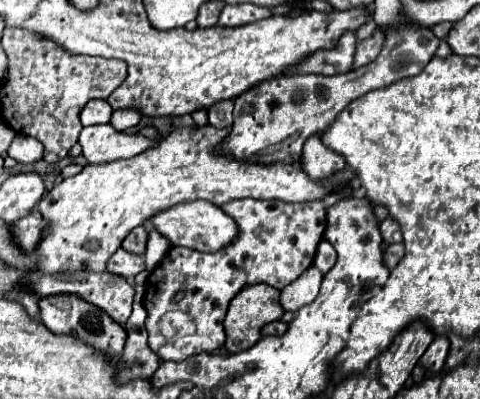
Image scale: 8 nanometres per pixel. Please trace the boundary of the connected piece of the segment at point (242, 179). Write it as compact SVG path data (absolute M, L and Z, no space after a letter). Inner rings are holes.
M212 125L180 127L180 129L174 129L168 137L164 137L156 147L146 149L144 153L136 157L118 159L118 161L100 163L100 165L86 165L78 175L58 183L38 203L38 211L50 225L36 249L38 269L46 273L60 273L60 271L86 269L86 265L90 265L90 271L104 271L106 261L116 253L124 237L134 227L144 225L148 217L156 215L158 211L164 211L170 205L178 205L184 201L204 199L220 207L232 199L244 199L244 197L302 203L302 201L324 199L330 195L330 185L326 185L326 181L310 181L300 161L292 165L286 165L286 163L262 165L262 163L234 159L230 153L216 153L216 149L222 145L222 141L228 135L230 135L230 127L226 129L216 129Z

